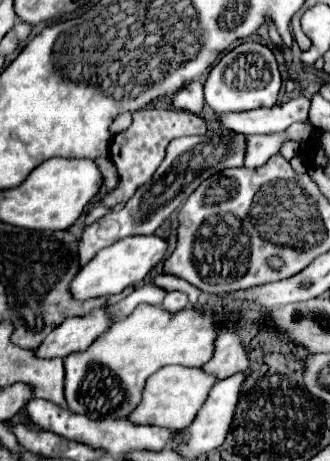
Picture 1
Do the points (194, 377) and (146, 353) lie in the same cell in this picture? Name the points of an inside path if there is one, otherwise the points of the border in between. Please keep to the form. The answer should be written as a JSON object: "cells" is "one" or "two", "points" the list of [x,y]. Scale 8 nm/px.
{"cells":"two","points":[[129,419],[133,409],[136,409],[137,405],[141,402],[148,378],[158,372],[160,368],[167,365],[202,367]]}

